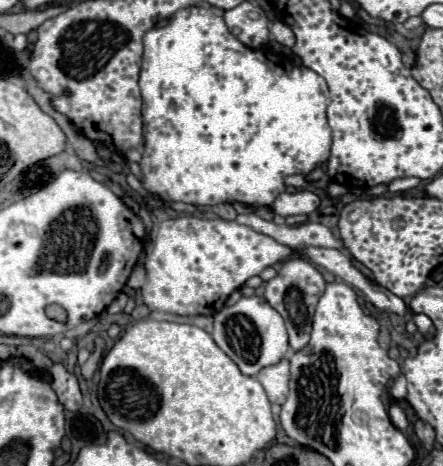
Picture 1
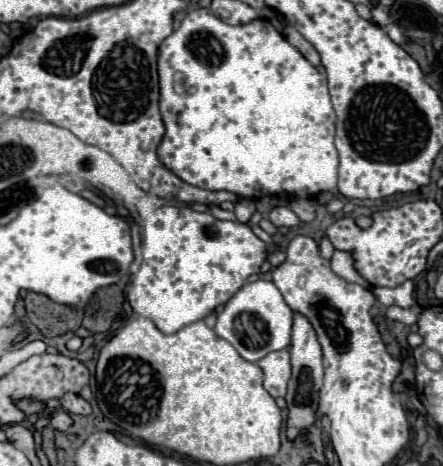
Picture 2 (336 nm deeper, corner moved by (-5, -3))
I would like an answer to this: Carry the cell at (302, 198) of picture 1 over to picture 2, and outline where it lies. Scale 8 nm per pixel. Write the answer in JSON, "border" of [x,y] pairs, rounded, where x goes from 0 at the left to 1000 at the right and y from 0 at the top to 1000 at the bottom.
{"border":[[[621,444],[612,457],[607,457],[607,474],[625,487],[643,483],[643,487],[666,487],[675,479],[670,461],[652,448],[652,444]]]}

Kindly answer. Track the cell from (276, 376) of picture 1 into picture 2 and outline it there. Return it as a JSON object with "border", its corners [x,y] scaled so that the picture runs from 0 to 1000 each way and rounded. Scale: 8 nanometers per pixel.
{"border":[[[621,753],[598,762],[580,775],[580,783],[598,800],[598,839],[612,852],[643,852],[648,843],[648,818],[657,809],[657,779],[652,779],[652,753]]]}

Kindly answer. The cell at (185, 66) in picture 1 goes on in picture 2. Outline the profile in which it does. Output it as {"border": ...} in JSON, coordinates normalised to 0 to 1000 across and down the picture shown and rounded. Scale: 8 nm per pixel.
{"border":[[[440,19],[418,32],[409,45],[404,62],[395,62],[363,97],[359,97],[359,230],[363,251],[372,264],[372,290],[368,303],[354,320],[359,345],[395,371],[404,384],[413,384],[427,397],[458,401],[472,410],[521,410],[530,418],[558,423],[558,427],[589,427],[603,418],[625,418],[625,414],[652,414],[657,423],[707,423],[725,410],[752,410],[761,401],[761,358],[765,358],[765,337],[761,320],[752,311],[756,298],[756,238],[743,212],[743,191],[736,161],[727,139],[711,144],[702,139],[634,71],[621,67],[621,58],[598,45],[567,45],[558,54],[512,54],[499,41],[490,41],[476,19]]]}

